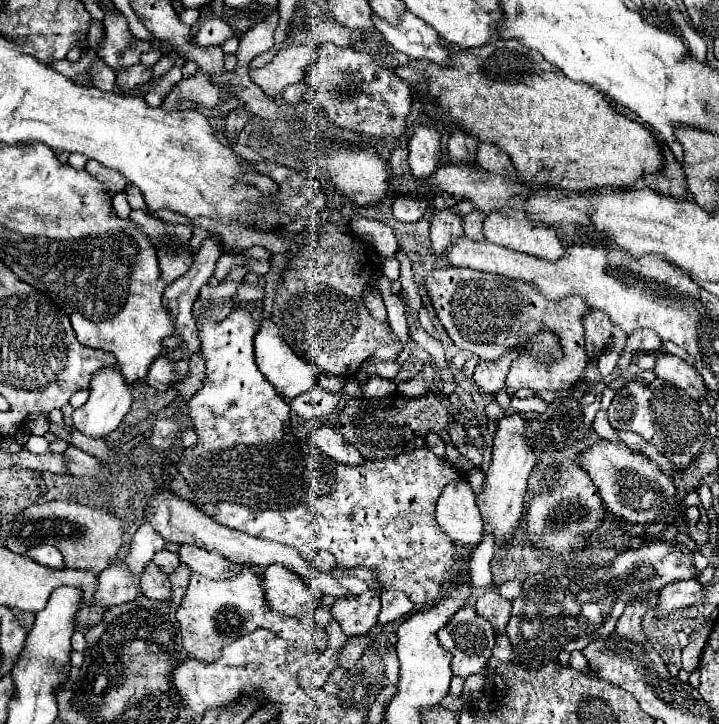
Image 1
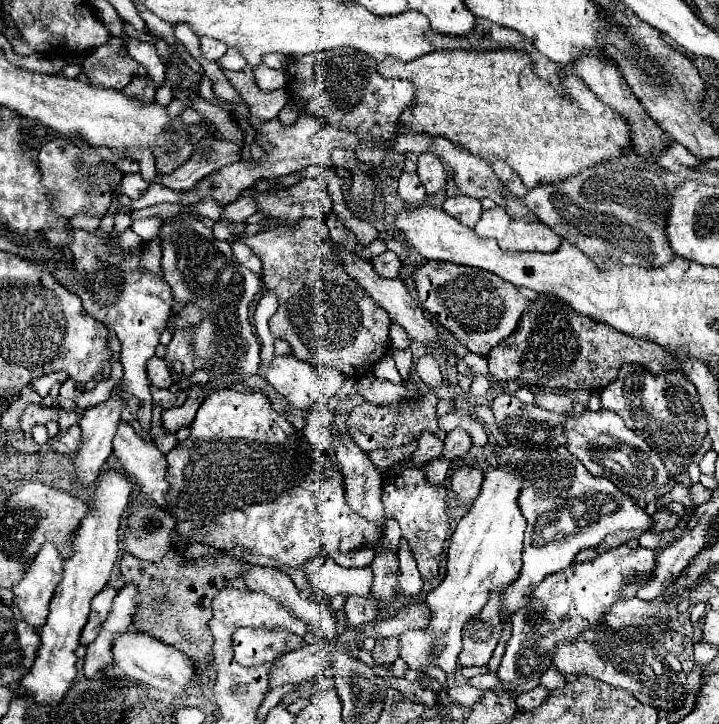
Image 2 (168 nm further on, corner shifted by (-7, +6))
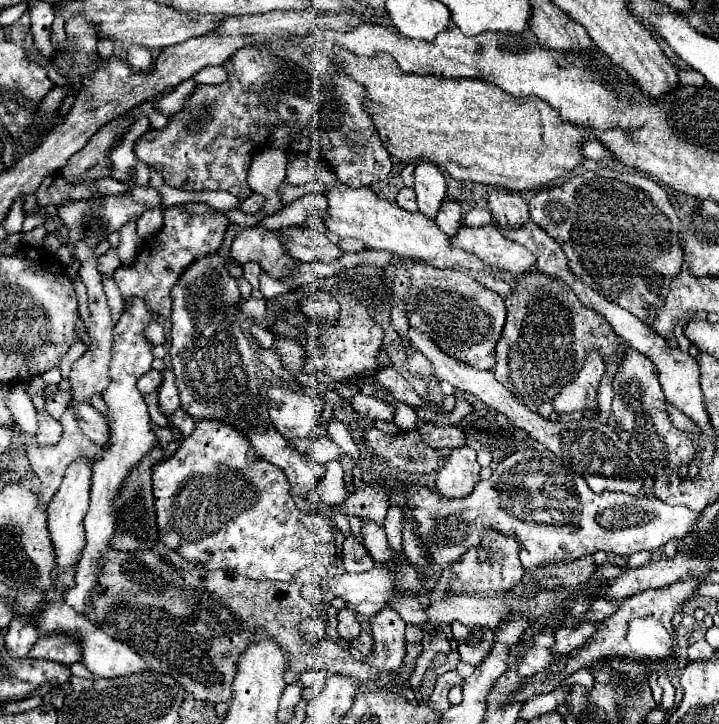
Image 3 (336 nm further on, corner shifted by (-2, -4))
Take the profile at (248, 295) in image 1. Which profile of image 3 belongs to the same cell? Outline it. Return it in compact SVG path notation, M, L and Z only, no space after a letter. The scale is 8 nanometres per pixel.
M152 320L144 329L144 336L154 346L160 345L165 341L164 329L156 320Z

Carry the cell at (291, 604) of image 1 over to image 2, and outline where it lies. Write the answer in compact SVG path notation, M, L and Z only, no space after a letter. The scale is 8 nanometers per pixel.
M317 556L303 564L307 584L317 600L325 602L325 596L369 596L373 572L365 568L343 568L327 556Z

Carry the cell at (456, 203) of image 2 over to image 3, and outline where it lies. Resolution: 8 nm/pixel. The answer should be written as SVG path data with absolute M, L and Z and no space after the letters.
M444 198L442 206L440 206L440 212L438 212L438 216L436 216L436 224L438 224L448 236L454 236L454 228L460 226L462 216L464 216L464 212L462 212L460 202L456 202L456 200L452 200L452 198Z

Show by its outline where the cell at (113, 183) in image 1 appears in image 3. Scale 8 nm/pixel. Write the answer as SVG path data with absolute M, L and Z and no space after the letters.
M108 250L104 256L98 258L98 272L102 276L110 276L118 266L120 266L120 260L118 260L114 250Z

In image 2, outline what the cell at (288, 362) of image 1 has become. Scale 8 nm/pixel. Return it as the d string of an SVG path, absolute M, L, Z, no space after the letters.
M273 356L271 362L261 362L261 370L265 370L265 380L281 396L285 396L287 402L297 410L305 410L323 398L325 382L323 382L321 374L317 372L317 368L313 368L313 364L309 364L309 362L301 362L295 356Z

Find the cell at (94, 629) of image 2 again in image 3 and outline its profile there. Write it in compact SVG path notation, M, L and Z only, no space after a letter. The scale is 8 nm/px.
M56 634L56 636L40 638L32 646L32 652L28 656L34 660L52 660L52 662L70 666L80 660L80 646L78 646L76 638Z

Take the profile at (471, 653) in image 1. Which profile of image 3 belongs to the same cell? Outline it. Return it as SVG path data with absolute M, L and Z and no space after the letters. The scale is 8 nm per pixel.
M460 622L452 624L452 636L458 642L458 652L460 660L468 662L472 666L482 664L484 656L492 650L492 640L494 632L488 628L468 628Z

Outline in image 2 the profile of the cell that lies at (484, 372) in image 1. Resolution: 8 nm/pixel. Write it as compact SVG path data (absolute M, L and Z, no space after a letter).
M541 294L539 300L531 302L517 330L489 352L487 364L495 382L521 378L529 384L549 388L597 390L609 386L609 382L617 378L623 364L641 364L653 374L669 370L677 372L677 366L673 366L671 358L673 356L657 346L657 342L613 330L613 326L605 326L587 318L585 314L577 314L559 298Z

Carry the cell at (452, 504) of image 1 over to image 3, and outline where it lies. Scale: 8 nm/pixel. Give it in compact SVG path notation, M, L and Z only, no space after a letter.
M460 446L448 452L442 468L436 474L436 488L446 498L464 498L472 492L478 480L480 480L480 464L476 462L476 450L470 446Z

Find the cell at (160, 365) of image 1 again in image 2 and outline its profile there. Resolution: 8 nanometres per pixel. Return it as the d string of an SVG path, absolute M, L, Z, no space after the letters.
M153 356L147 362L147 376L149 376L151 384L157 386L157 388L169 388L173 384L167 362L163 358L157 358L157 356Z

